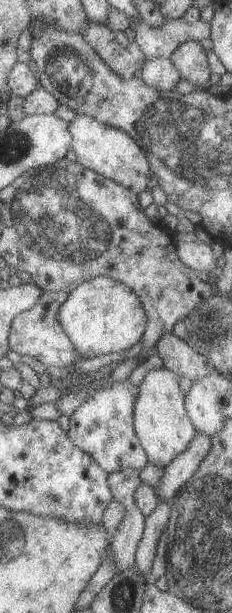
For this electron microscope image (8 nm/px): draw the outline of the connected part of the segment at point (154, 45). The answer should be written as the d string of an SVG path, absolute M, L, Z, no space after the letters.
M141 16L129 19L131 29L135 30L135 42L143 51L145 59L158 57L170 58L171 54L187 40L197 40L210 37L211 22L199 20L197 23L187 23L182 17L165 20L160 26L150 26Z

